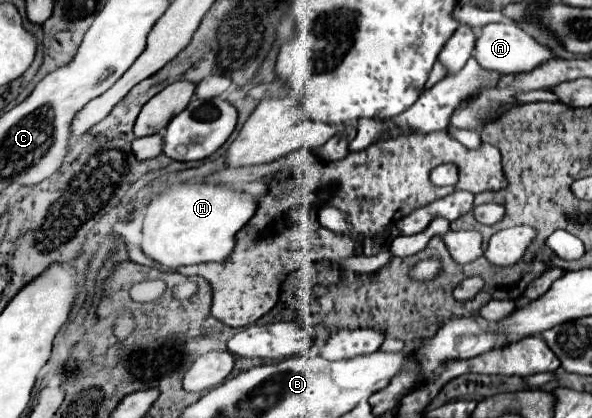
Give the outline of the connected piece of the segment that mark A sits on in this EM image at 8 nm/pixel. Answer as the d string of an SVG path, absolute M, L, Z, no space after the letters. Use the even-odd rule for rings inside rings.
M506 21L506 23L490 23L480 29L478 41L476 41L476 59L480 65L492 71L500 73L530 73L542 63L556 59L552 49L544 43L538 43L532 35L522 31L516 23ZM522 61L536 61L536 63L522 63Z

